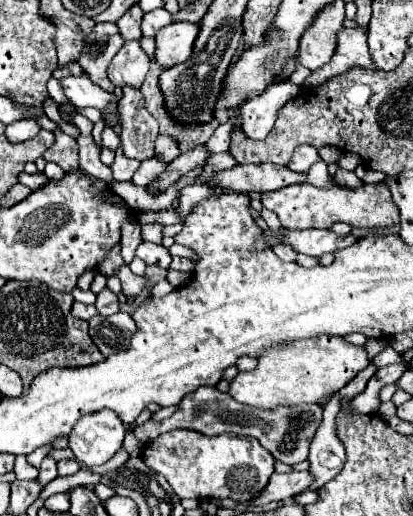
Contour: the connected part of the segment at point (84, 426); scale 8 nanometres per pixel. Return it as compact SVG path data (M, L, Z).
M99 410L81 416L69 434L69 448L85 466L105 464L115 456L125 438L125 426L115 412Z

